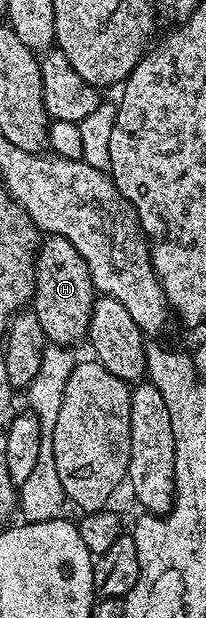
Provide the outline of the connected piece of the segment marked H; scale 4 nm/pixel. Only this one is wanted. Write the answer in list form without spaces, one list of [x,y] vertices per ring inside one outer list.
[[[45,234],[36,249],[34,268],[34,290],[30,309],[42,324],[42,333],[46,333],[49,344],[71,348],[85,338],[92,316],[92,306],[96,304],[98,292],[92,284],[90,269],[86,261],[70,245],[70,241],[61,235]]]

